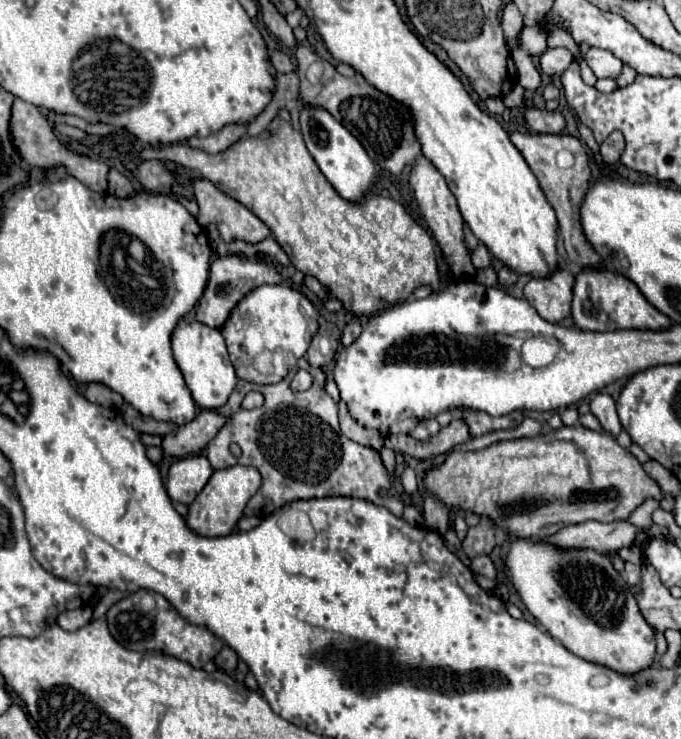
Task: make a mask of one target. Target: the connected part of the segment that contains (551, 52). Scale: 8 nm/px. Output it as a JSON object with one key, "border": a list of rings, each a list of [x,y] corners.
{"border":[[[547,48],[541,56],[541,70],[549,76],[561,74],[573,62],[573,54],[567,48]]]}

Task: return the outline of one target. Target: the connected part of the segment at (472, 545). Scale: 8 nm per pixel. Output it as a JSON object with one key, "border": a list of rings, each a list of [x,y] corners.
{"border":[[[483,518],[477,526],[469,528],[463,540],[463,550],[469,558],[475,558],[477,554],[491,554],[493,546],[495,546],[495,524],[487,518]]]}

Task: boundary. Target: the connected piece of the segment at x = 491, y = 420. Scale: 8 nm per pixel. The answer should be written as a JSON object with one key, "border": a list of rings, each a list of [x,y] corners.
{"border":[[[469,408],[461,410],[461,418],[465,420],[465,424],[469,426],[471,436],[483,436],[491,430],[499,430],[499,428],[511,428],[511,416],[487,416],[485,412],[475,412]]]}

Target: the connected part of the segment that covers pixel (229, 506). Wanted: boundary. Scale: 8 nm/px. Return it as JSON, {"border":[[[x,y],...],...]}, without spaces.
{"border":[[[235,466],[235,468],[215,470],[209,482],[205,484],[205,488],[197,494],[195,502],[189,506],[185,518],[187,526],[201,536],[227,536],[229,532],[233,532],[237,520],[243,514],[247,500],[257,492],[259,484],[261,484],[261,476],[259,472],[255,472],[255,468]]]}

